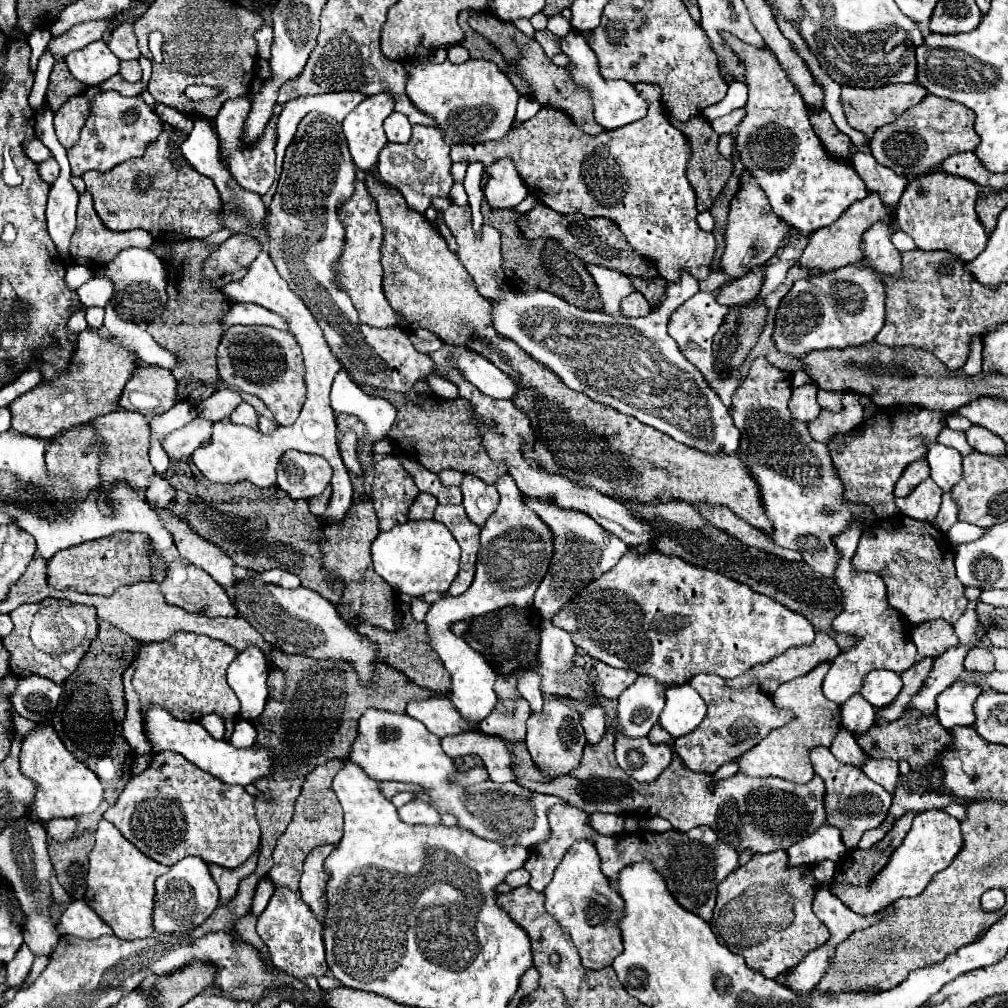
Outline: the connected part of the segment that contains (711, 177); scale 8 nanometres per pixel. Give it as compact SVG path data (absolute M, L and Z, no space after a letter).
M695 117L695 119L689 119L687 123L677 123L673 119L669 119L679 131L683 131L683 135L689 137L691 141L691 147L693 147L693 157L687 165L687 179L691 183L691 187L695 189L695 195L697 195L697 211L703 213L707 211L713 201L719 197L719 193L723 191L725 183L729 181L731 177L731 171L733 171L733 163L727 161L723 155L719 155L717 151L717 141L719 141L719 135L715 135L715 131L711 129L709 121L705 117Z

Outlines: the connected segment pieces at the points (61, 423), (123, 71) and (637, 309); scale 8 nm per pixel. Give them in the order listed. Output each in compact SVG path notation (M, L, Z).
M93 329L79 333L77 351L71 357L67 371L59 373L57 379L41 381L9 405L11 429L29 437L55 439L63 431L69 431L69 427L85 425L101 415L113 413L119 407L119 395L123 393L127 379L131 379L135 365L139 365L139 359L135 359L123 343L103 339Z
M121 61L119 75L129 83L141 81L141 65L139 65L139 61Z
M631 293L621 301L621 309L627 317L645 317L653 311L653 305L641 293Z

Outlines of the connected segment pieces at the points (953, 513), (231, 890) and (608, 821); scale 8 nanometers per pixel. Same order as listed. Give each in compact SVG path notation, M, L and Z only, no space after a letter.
M945 495L941 509L939 509L939 515L935 517L935 525L941 531L947 531L955 521L957 521L957 505L953 503L953 499L949 495Z
M251 855L243 865L235 867L235 869L223 869L219 865L209 865L209 871L221 891L221 903L227 903L227 899L235 897L237 893L237 885L243 877L251 875L255 871L255 865L257 865L257 855Z
M593 813L589 815L591 826L602 835L620 835L624 831L624 817L609 813Z

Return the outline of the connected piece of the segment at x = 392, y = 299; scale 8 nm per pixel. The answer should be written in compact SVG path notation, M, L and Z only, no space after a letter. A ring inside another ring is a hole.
M365 173L365 185L379 207L385 231L381 247L383 289L389 305L405 319L399 321L399 327L405 331L423 327L433 331L443 343L465 345L487 357L495 367L525 387L521 395L513 397L513 403L529 415L535 431L535 445L523 447L527 459L535 459L551 473L567 475L617 501L707 501L729 507L757 529L771 531L771 521L759 497L759 485L751 471L741 465L737 453L707 455L705 451L683 447L679 441L643 425L635 417L627 417L591 401L579 391L571 391L553 371L531 359L515 341L493 329L491 301L475 291L465 267L459 263L457 255L451 253L435 225L431 225L425 215L411 211L399 191L383 187L383 181L379 181L375 173Z

